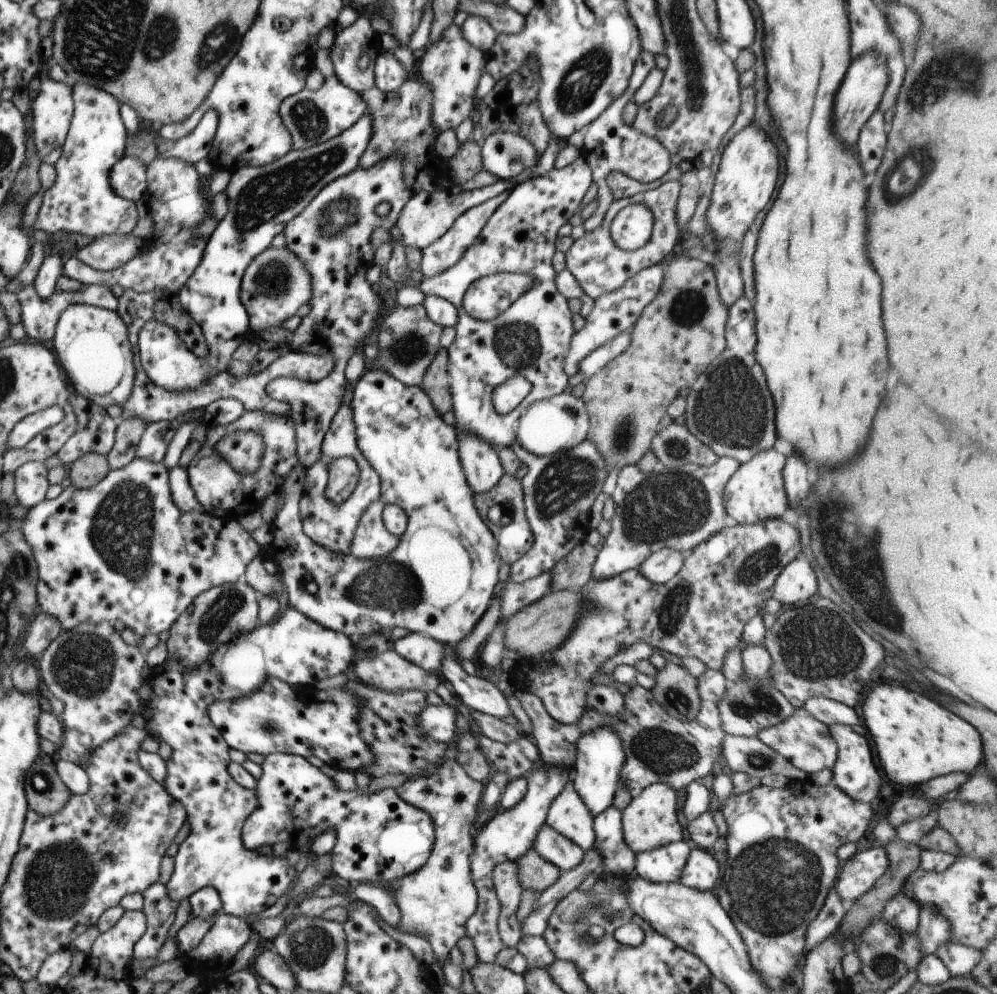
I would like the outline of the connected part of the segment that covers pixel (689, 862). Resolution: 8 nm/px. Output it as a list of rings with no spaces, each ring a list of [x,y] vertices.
[[[696,847],[689,851],[678,881],[698,891],[714,891],[719,878],[719,866],[715,858]]]

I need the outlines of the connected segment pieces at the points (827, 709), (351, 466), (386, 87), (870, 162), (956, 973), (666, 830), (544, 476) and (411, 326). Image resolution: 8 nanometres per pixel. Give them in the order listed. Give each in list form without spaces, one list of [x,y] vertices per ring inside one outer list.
[[[822,696],[808,698],[802,706],[814,719],[826,724],[854,725],[859,723],[853,708]]]
[[[343,456],[331,460],[327,469],[327,482],[325,484],[325,496],[329,504],[336,505],[346,499],[359,477],[358,466],[350,456]]]
[[[381,51],[374,60],[374,86],[381,92],[396,91],[409,75],[389,51]]]
[[[877,110],[871,114],[871,118],[865,122],[865,126],[859,132],[857,140],[857,154],[861,160],[861,168],[865,176],[873,176],[881,162],[881,154],[885,148],[885,135],[883,130],[883,111]]]
[[[951,942],[945,943],[936,954],[943,961],[951,977],[969,976],[971,969],[980,959],[980,951]]]
[[[653,783],[643,787],[641,793],[629,801],[621,811],[622,837],[634,853],[656,849],[666,844],[681,841],[683,834],[677,821],[677,791],[665,783]]]
[[[586,438],[567,450],[547,456],[527,452],[516,440],[509,444],[509,448],[527,466],[527,473],[520,483],[524,515],[533,535],[533,544],[508,568],[508,580],[521,584],[542,572],[551,571],[574,546],[584,542],[592,527],[590,508],[601,493],[607,473],[601,453]]]
[[[422,305],[389,309],[377,322],[371,341],[378,346],[378,353],[373,361],[366,363],[367,368],[386,370],[393,378],[404,385],[419,386],[424,372],[433,360],[440,346],[442,327],[428,319]]]

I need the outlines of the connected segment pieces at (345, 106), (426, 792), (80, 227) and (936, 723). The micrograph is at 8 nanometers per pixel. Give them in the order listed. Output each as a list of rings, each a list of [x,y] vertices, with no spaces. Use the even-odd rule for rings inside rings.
[[[318,47],[313,59],[313,67],[323,75],[323,84],[314,91],[303,88],[279,103],[278,113],[291,135],[293,149],[301,150],[324,143],[349,128],[367,110],[360,94],[341,84],[335,76],[329,53],[329,49]]]
[[[455,758],[445,759],[433,774],[409,778],[395,789],[403,802],[430,816],[434,828],[434,843],[429,858],[420,869],[410,875],[389,881],[382,887],[400,912],[400,924],[397,930],[425,938],[432,948],[435,962],[437,960],[443,962],[457,940],[465,936],[466,920],[475,912],[477,895],[470,877],[468,856],[472,849],[472,824],[480,810],[483,789],[483,783],[473,780],[463,767],[458,765]]]
[[[74,83],[71,87],[73,112],[61,156],[54,164],[54,182],[42,194],[41,205],[30,230],[43,230],[52,235],[57,231],[77,232],[81,236],[91,236],[91,238],[127,234],[138,220],[135,201],[113,194],[108,181],[110,168],[124,156],[124,144],[128,137],[118,111],[120,103],[108,92],[90,84]]]
[[[877,684],[870,688],[861,706],[863,725],[877,750],[879,764],[895,789],[919,786],[925,781],[949,773],[971,774],[981,762],[981,744],[977,730],[965,720],[941,708],[931,698],[905,690],[895,684]]]

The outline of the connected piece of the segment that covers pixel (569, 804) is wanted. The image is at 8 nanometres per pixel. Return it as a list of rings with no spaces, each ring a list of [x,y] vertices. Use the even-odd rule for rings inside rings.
[[[567,781],[561,792],[558,792],[550,802],[544,822],[577,844],[582,851],[592,848],[594,843],[592,816],[581,797],[575,792],[571,781]]]

